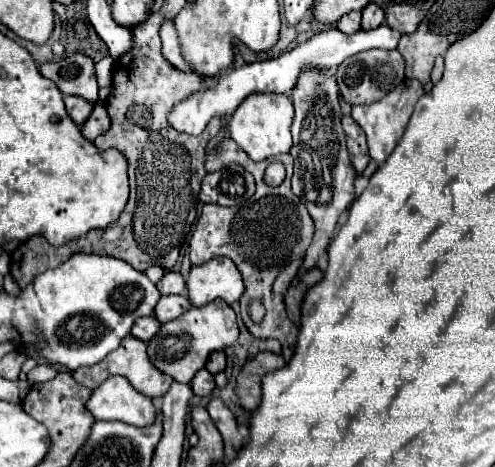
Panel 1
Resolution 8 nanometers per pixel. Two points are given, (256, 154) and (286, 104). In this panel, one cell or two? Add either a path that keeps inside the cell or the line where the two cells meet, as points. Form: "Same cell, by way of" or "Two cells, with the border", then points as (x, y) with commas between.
Same cell, by way of (263, 138)

